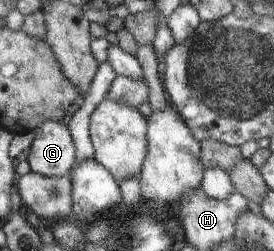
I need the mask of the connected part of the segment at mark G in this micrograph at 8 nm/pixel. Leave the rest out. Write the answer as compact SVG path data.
M44 120L34 133L27 158L30 170L42 176L66 176L76 164L70 128L62 122Z

